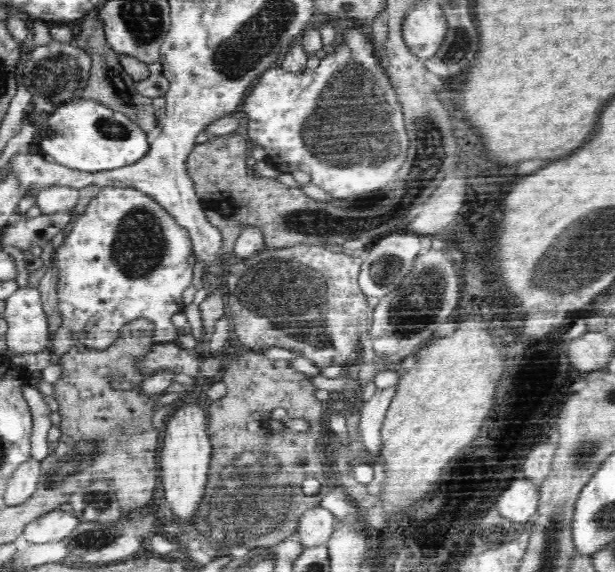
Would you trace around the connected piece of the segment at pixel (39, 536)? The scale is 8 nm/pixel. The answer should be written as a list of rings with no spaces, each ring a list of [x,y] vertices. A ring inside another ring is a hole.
[[[55,509],[28,523],[22,535],[30,543],[62,541],[79,524],[79,518],[74,513]]]

